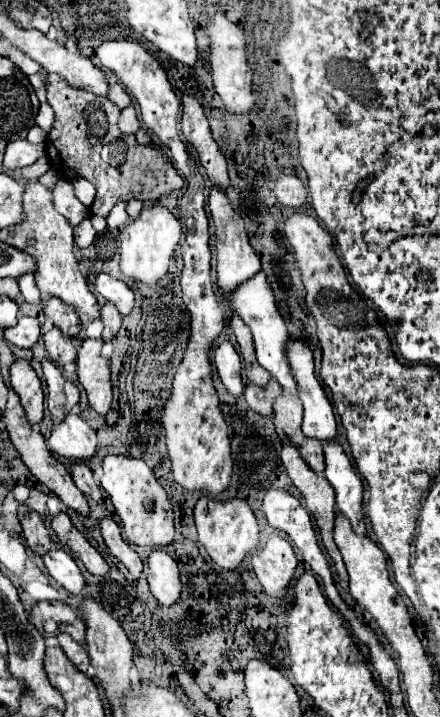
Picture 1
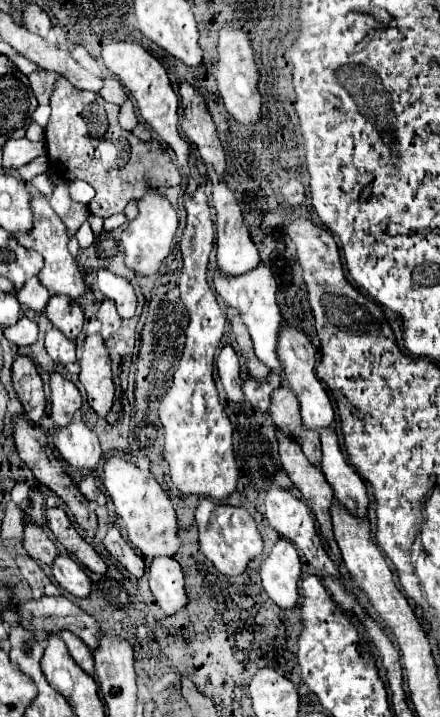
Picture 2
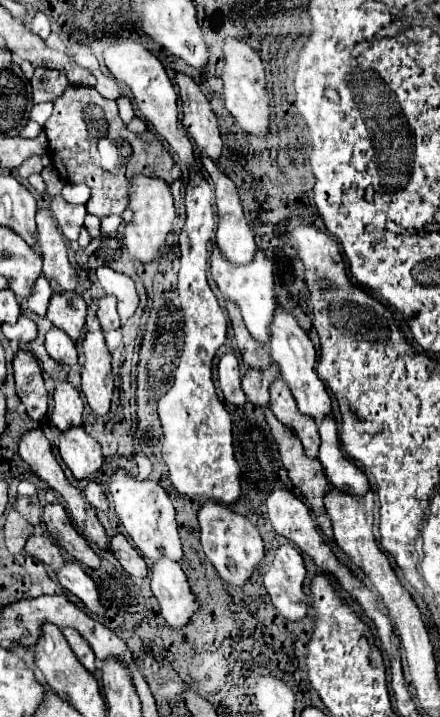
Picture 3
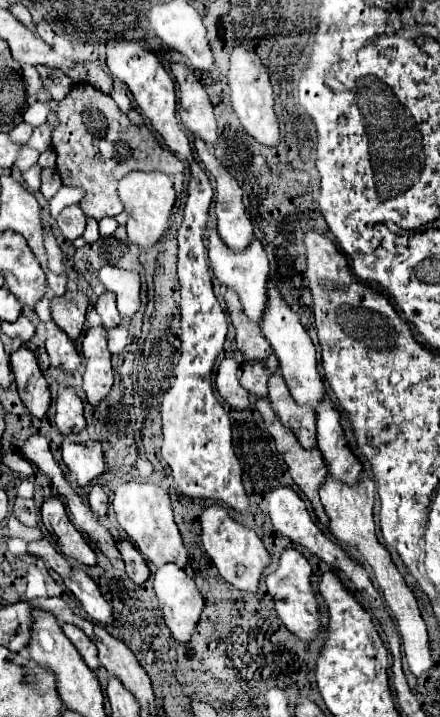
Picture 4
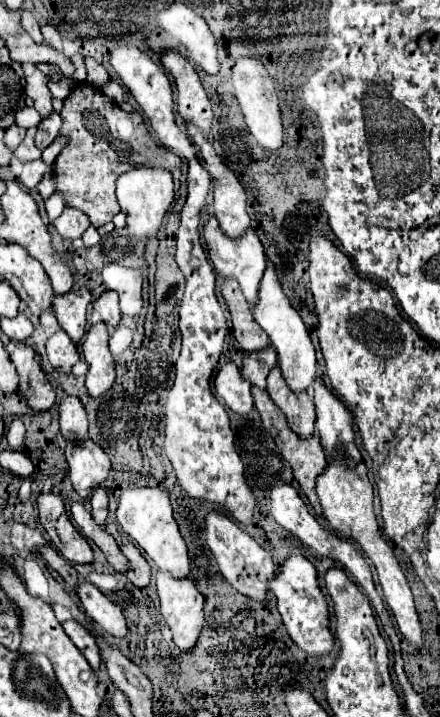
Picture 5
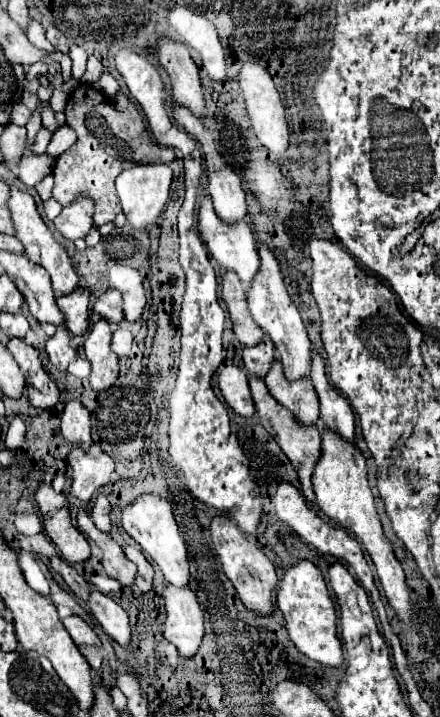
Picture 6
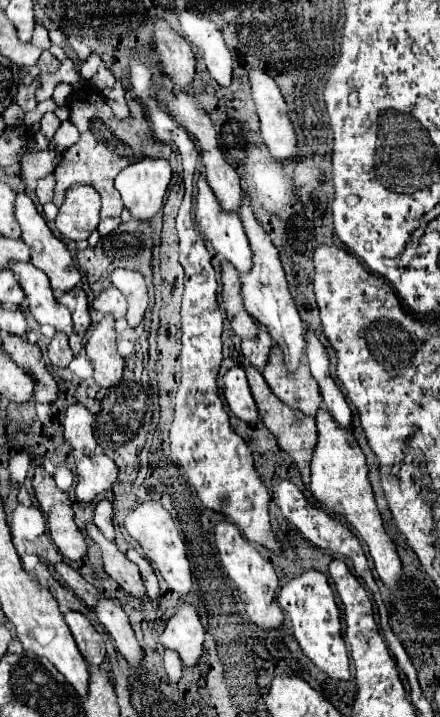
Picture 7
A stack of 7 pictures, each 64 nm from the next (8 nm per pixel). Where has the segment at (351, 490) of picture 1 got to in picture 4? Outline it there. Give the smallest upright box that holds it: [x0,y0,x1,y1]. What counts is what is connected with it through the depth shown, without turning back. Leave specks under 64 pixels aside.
[316,400,362,484]

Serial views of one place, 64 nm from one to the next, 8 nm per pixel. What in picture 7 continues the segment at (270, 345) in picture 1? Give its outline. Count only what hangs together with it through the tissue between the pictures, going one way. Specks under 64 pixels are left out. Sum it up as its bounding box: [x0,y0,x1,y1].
[196,176,252,272]

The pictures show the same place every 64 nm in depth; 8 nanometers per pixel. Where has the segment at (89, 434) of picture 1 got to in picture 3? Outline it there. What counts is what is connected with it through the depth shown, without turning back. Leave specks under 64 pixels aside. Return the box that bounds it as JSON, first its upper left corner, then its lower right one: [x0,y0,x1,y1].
[58,426,102,480]

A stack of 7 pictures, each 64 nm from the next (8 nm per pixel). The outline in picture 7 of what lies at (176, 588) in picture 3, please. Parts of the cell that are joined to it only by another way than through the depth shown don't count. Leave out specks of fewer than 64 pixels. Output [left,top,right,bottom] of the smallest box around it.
[160,604,204,668]

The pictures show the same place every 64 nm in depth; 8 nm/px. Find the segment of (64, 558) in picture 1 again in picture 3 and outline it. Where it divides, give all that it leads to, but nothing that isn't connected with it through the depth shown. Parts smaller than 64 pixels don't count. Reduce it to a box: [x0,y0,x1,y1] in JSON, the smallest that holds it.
[58,562,106,618]

